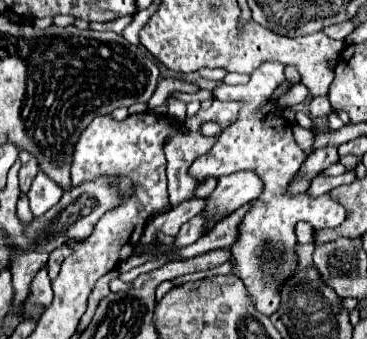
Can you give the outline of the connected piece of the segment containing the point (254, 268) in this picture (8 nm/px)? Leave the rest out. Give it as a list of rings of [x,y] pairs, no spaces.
[[[268,62],[262,64],[252,76],[250,82],[244,86],[228,86],[220,84],[212,90],[216,98],[222,100],[244,100],[244,108],[240,110],[240,116],[234,124],[222,130],[218,142],[212,146],[212,150],[200,158],[196,158],[190,166],[190,174],[196,180],[204,180],[210,176],[222,176],[232,174],[238,170],[256,170],[266,180],[266,188],[262,196],[254,202],[252,210],[244,216],[244,224],[240,224],[240,236],[238,242],[232,246],[232,258],[236,262],[236,274],[248,284],[248,292],[252,292],[256,300],[256,310],[270,316],[278,310],[280,296],[278,290],[284,284],[284,280],[296,272],[298,258],[292,254],[296,246],[294,226],[298,222],[308,222],[314,228],[334,228],[344,222],[344,208],[340,204],[334,204],[328,194],[320,198],[308,198],[308,194],[300,196],[288,196],[286,186],[288,180],[298,172],[302,160],[306,158],[304,152],[298,148],[292,136],[292,124],[282,116],[256,116],[252,110],[254,106],[262,106],[272,90],[284,80],[284,68],[286,64],[280,62]]]

